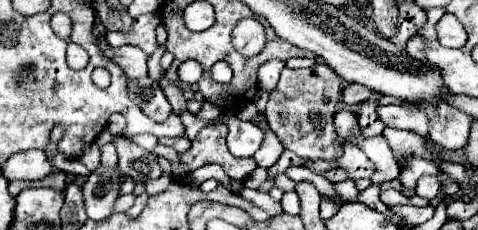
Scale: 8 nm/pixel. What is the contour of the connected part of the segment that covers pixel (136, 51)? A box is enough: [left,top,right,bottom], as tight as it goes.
[96,24,148,78]

